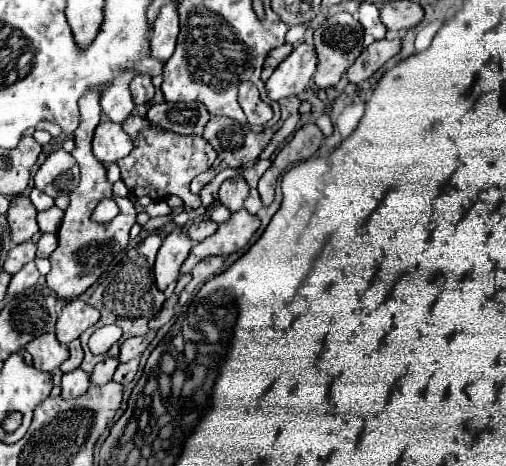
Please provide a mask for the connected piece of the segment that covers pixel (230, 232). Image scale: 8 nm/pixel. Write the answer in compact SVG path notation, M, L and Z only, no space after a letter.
M247 210L233 212L227 222L219 224L213 236L205 238L203 242L197 242L191 248L189 258L181 266L181 274L191 272L207 256L229 256L241 250L251 240L251 236L257 232L259 226L261 226L259 216L249 214Z

